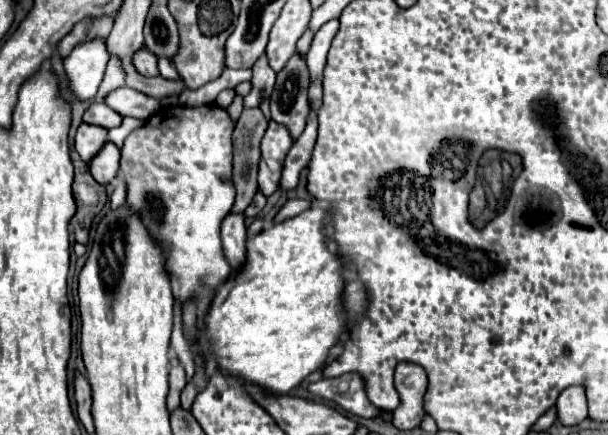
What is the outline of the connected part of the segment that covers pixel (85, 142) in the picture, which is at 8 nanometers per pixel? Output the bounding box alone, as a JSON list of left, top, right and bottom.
[76,124,108,160]

